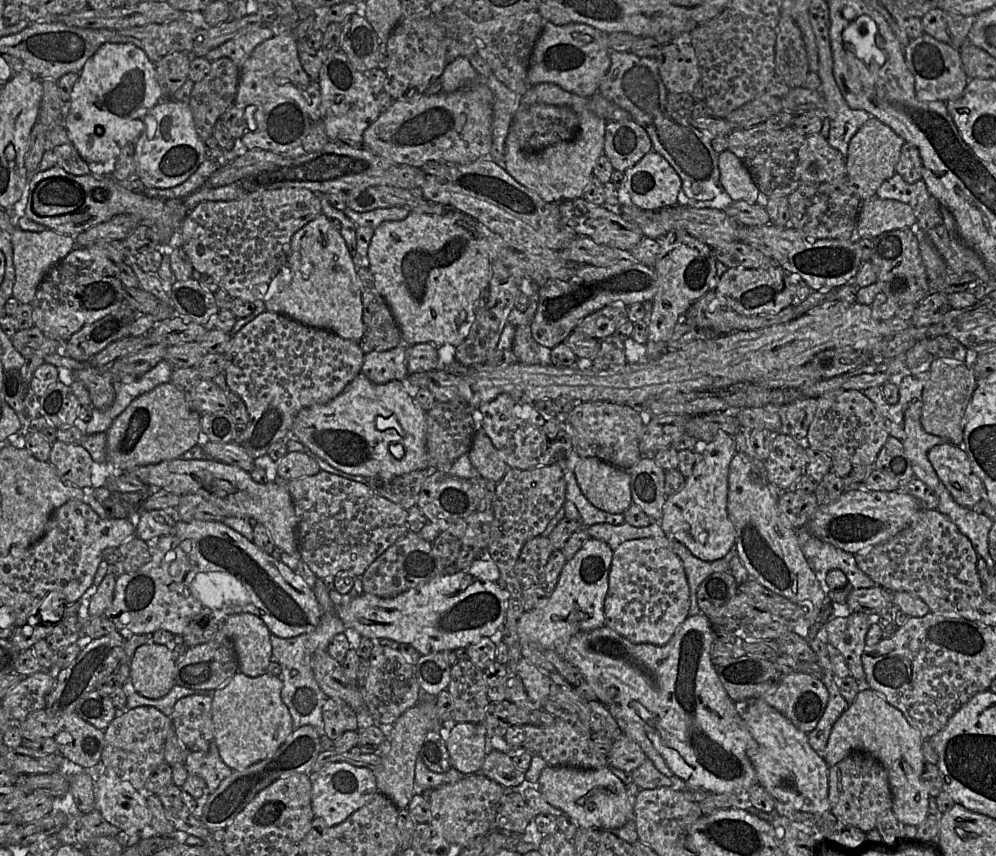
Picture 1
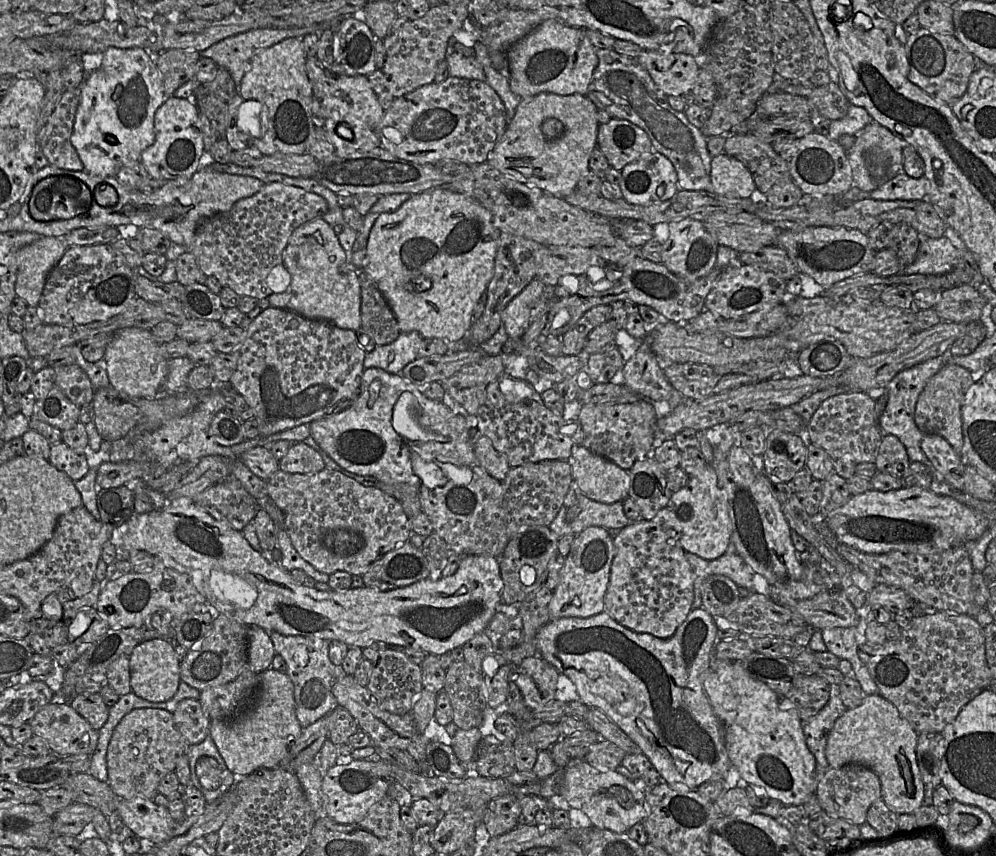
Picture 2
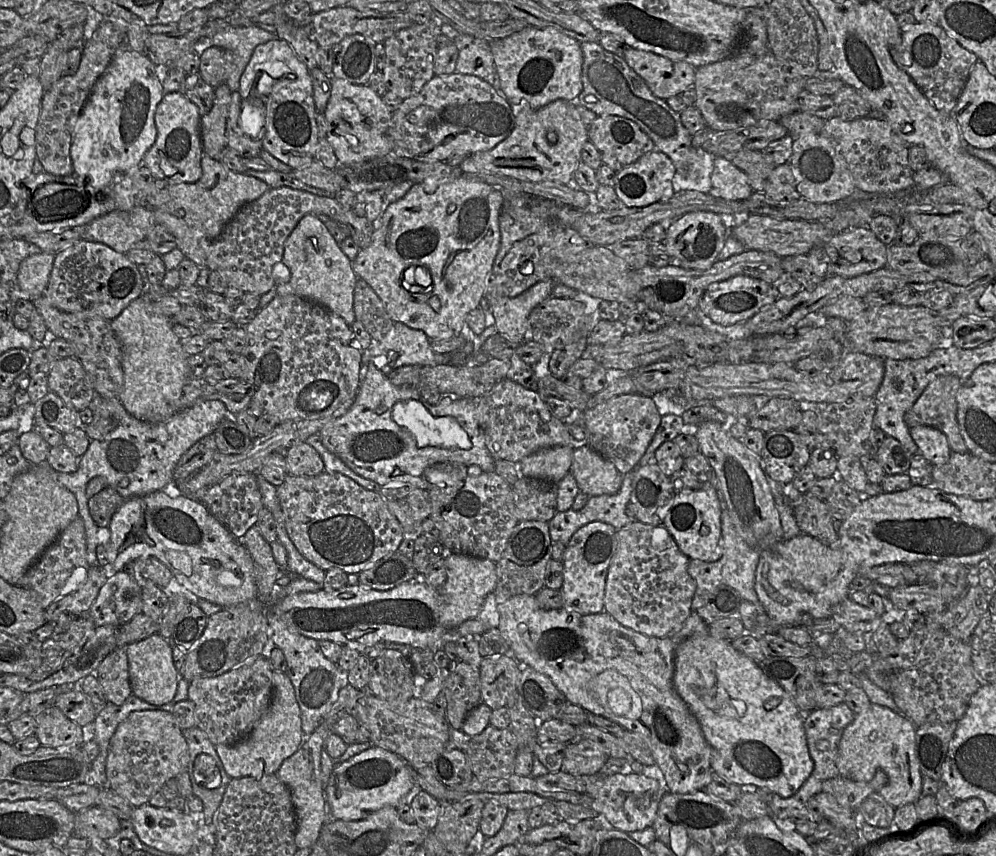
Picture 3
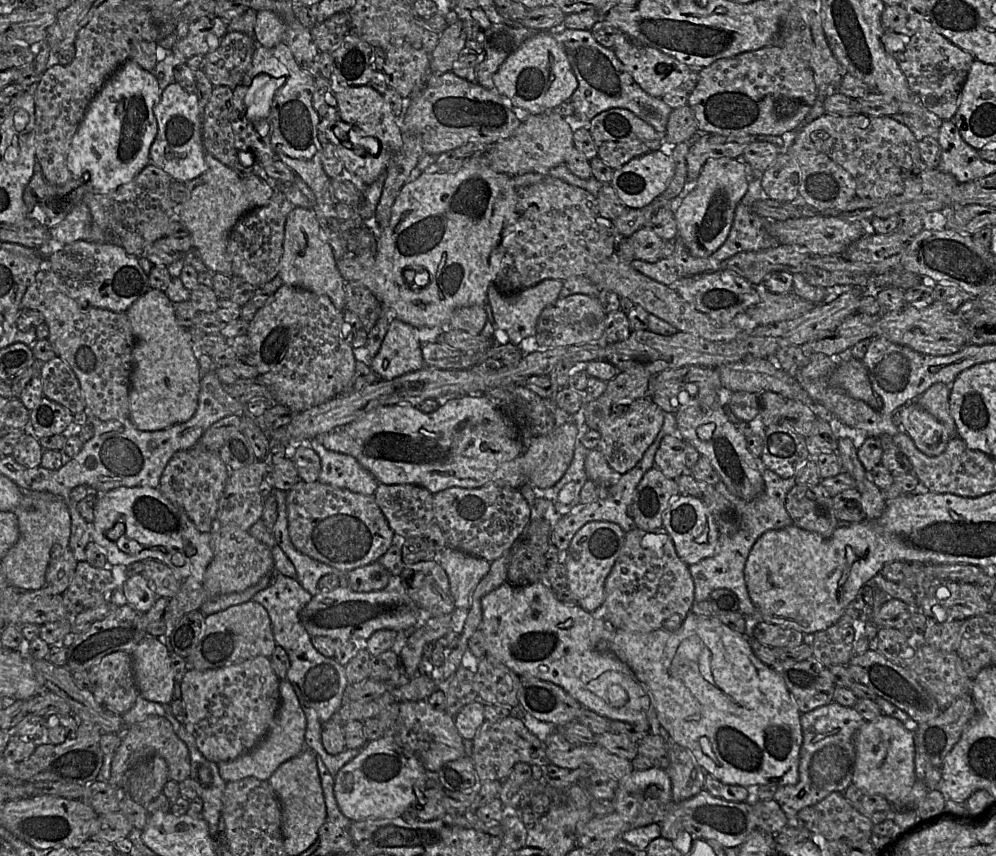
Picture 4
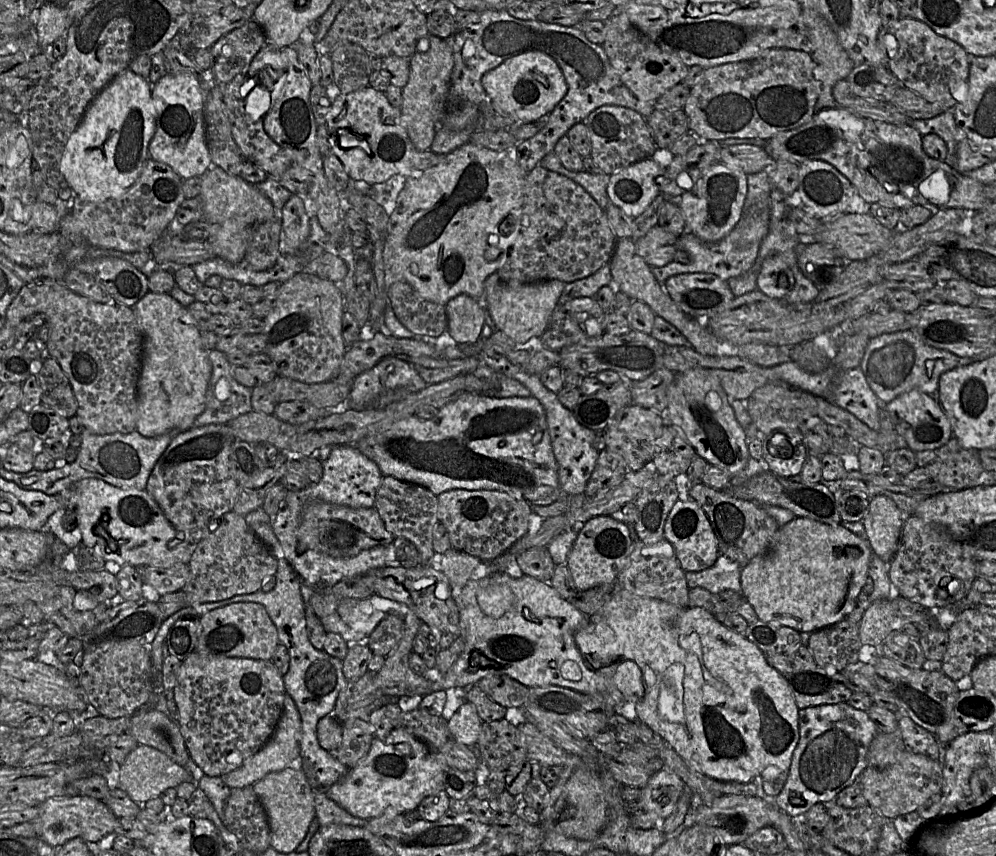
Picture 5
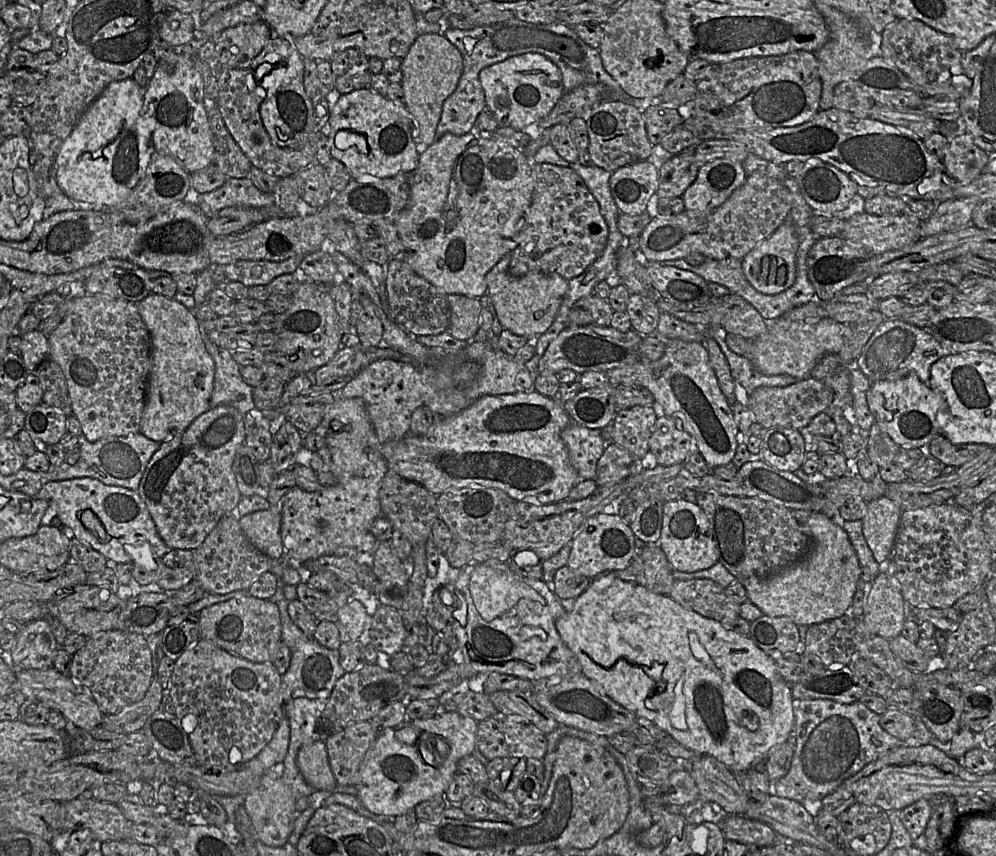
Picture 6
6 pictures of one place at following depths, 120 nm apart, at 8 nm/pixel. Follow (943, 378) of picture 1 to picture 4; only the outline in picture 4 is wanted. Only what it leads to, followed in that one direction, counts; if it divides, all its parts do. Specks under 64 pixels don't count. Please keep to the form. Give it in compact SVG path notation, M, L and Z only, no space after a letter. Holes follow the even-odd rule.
M938 382L928 388L921 396L915 399L914 402L940 421L946 427L952 439L958 436L958 432L954 419L950 415L950 392L950 385Z

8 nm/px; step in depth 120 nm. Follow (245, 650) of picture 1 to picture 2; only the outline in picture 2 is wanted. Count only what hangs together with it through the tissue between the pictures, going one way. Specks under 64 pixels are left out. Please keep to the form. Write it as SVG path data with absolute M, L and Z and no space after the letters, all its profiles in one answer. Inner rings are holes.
M257 625L249 626L247 667L261 673L270 668L275 654L269 632Z

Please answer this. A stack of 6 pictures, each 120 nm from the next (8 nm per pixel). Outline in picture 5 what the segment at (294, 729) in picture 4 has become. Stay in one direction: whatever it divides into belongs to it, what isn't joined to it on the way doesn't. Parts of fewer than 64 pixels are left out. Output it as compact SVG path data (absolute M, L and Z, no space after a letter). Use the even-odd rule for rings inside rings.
M286 694L283 712L271 738L258 752L249 757L241 767L220 776L222 782L230 789L243 788L252 786L269 773L281 771L291 766L301 767L300 740L301 717L294 700Z

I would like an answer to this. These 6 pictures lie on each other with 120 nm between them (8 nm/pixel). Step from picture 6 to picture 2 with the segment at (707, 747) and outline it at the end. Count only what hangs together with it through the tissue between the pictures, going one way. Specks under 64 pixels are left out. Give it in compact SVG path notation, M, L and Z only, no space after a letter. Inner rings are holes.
M713 657L711 667L703 682L703 687L709 699L709 702L716 716L723 725L725 748L732 766L732 770L737 771L742 781L746 785L754 785L761 788L764 792L766 792L770 799L777 800L784 806L802 806L808 798L815 794L817 787L816 760L806 744L805 735L803 732L804 722L799 717L798 712L795 708L787 707L787 699L781 699L781 697L769 686L761 681L752 678L738 663L733 662L734 661L714 660Z

